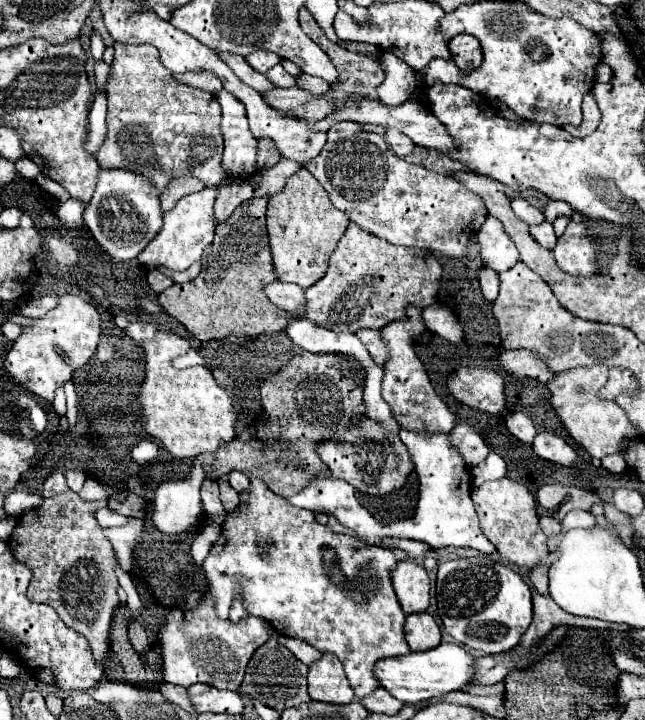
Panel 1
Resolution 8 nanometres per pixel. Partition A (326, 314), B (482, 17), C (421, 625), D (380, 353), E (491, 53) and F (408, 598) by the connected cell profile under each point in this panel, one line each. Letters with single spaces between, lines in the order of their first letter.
A
B E
C
D
F

